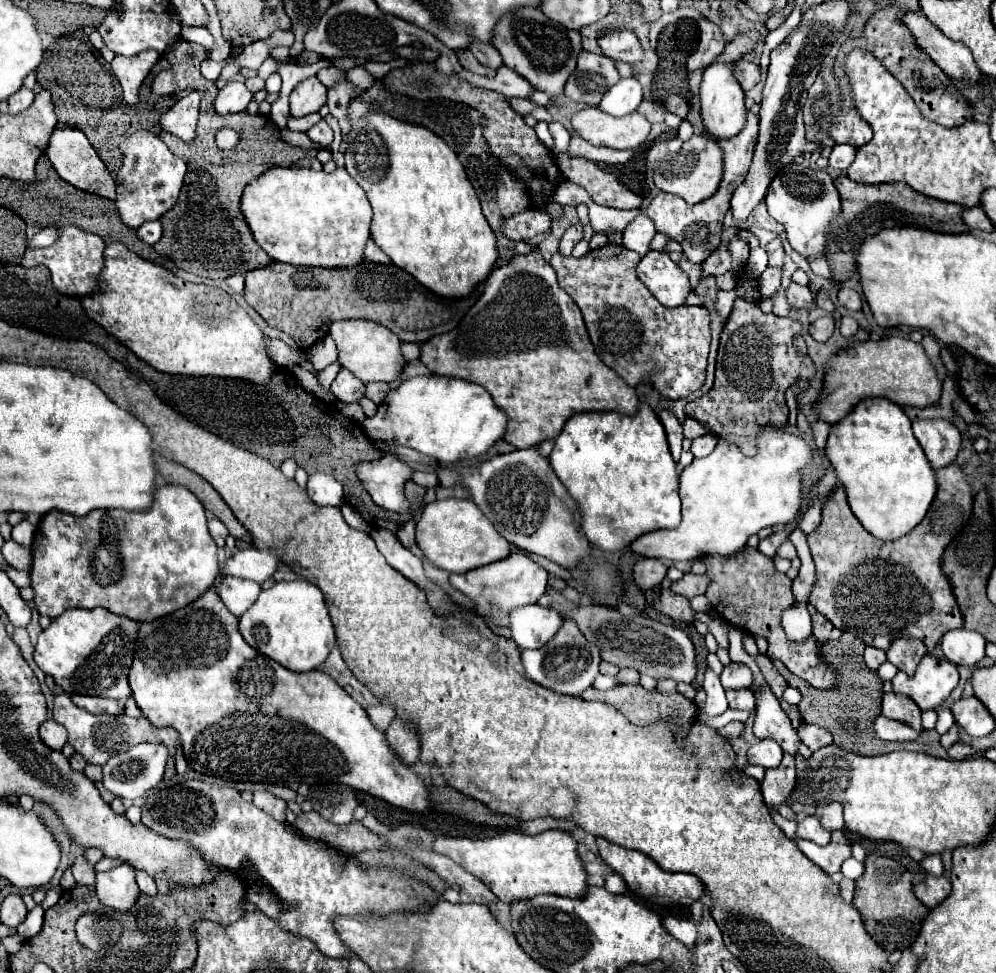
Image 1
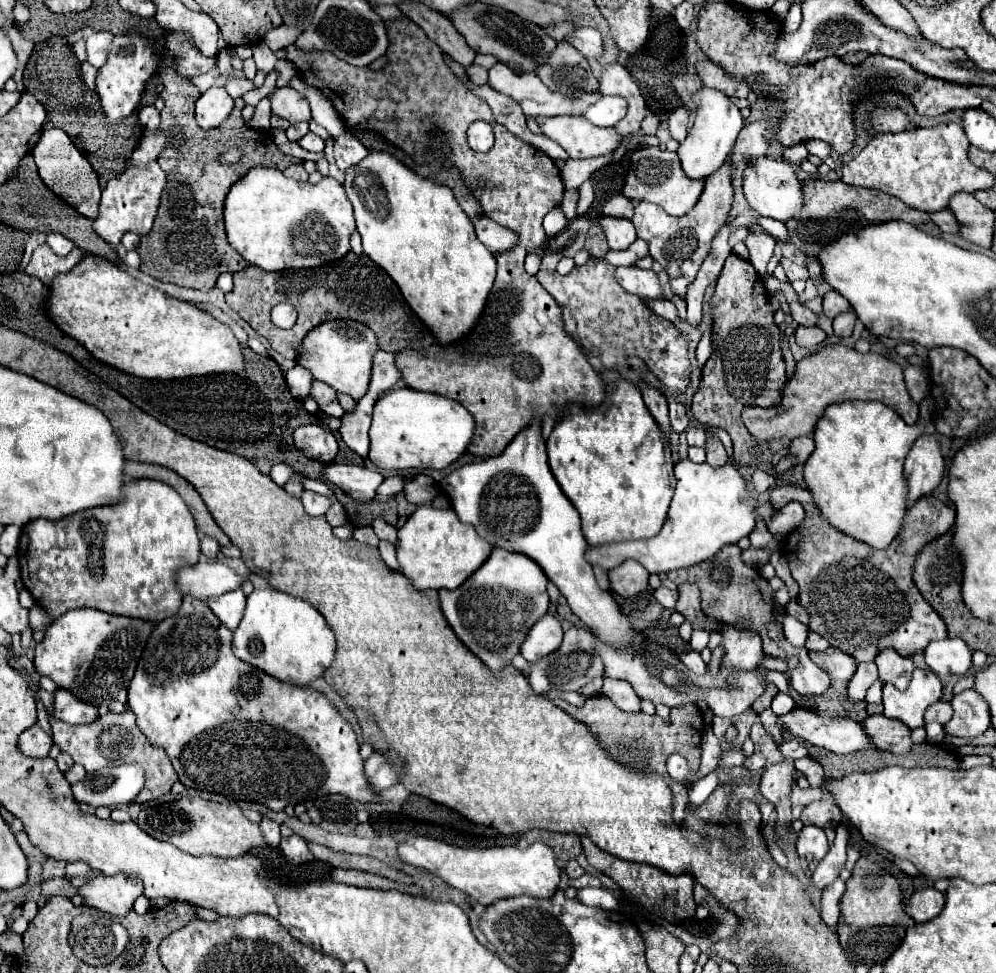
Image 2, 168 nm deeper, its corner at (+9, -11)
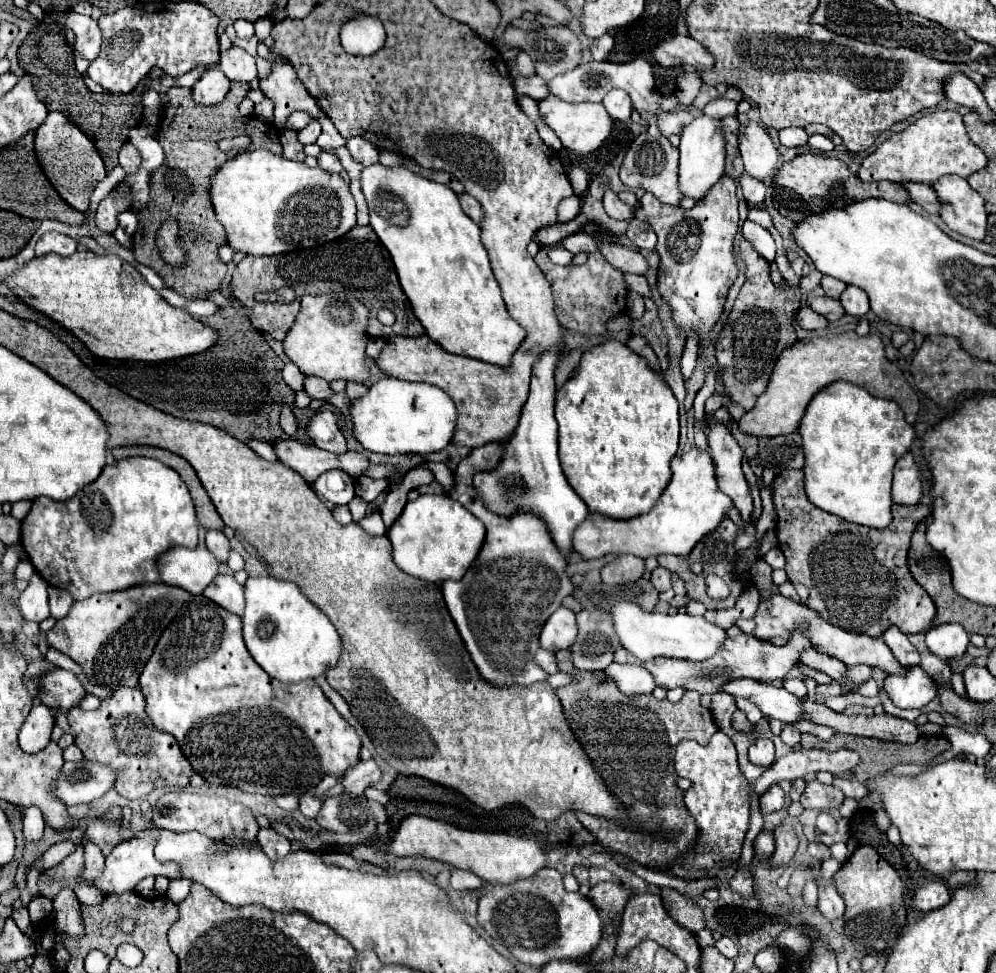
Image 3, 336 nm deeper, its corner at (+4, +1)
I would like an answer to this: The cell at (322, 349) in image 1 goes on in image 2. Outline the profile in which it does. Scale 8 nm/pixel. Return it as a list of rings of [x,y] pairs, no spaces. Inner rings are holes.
[[[295,365],[293,369],[289,369],[285,373],[285,383],[287,383],[287,387],[289,387],[289,391],[291,391],[293,397],[303,399],[311,391],[313,377],[311,377],[311,373],[307,373],[307,369],[303,369],[301,365]]]

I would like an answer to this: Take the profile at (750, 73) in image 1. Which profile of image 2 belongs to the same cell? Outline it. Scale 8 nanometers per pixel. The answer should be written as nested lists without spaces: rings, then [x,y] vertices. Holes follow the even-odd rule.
[[[711,61],[699,63],[697,73],[699,73],[703,85],[715,87],[715,89],[723,91],[729,97],[747,97],[747,93],[749,93],[749,85],[745,81],[729,75],[723,67],[719,67],[719,65],[711,63]]]

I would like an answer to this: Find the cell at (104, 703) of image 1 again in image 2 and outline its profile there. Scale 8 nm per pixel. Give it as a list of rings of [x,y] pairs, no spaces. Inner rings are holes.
[[[57,689],[55,693],[55,709],[53,709],[55,717],[59,717],[65,723],[75,723],[75,725],[83,725],[83,723],[91,723],[99,717],[97,707],[87,705],[83,701],[77,701],[77,697],[73,697],[71,693]]]

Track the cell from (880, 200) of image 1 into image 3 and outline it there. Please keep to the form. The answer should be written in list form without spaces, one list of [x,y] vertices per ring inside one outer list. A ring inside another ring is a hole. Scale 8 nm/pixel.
[[[802,153],[796,155],[792,161],[782,163],[772,183],[772,203],[776,211],[790,221],[800,221],[810,213],[822,213],[828,207],[846,207],[850,203],[864,201],[868,197],[888,199],[894,203],[908,201],[908,193],[900,183],[892,183],[892,181],[864,183],[854,173],[850,173],[844,161],[824,157],[818,153]]]

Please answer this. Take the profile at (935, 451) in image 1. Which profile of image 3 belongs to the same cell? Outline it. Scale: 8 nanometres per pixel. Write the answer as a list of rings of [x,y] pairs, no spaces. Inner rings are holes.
[[[910,453],[900,457],[894,467],[892,479],[892,501],[900,505],[916,505],[922,497],[922,483],[920,483],[920,469]]]

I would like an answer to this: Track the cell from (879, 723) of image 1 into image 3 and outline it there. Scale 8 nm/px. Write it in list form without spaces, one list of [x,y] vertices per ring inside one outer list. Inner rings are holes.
[[[736,679],[736,681],[724,683],[720,691],[752,701],[766,717],[780,719],[784,723],[796,723],[802,719],[800,699],[788,693],[784,687],[778,689],[770,683],[760,683],[752,679]]]

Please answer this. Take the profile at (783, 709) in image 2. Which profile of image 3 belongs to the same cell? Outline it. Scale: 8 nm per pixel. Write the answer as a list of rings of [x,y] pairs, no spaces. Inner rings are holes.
[[[802,677],[786,679],[786,681],[784,681],[784,689],[786,689],[786,691],[790,691],[792,695],[796,695],[796,697],[806,697],[806,693],[808,693],[806,683],[804,683],[804,679],[802,679]]]

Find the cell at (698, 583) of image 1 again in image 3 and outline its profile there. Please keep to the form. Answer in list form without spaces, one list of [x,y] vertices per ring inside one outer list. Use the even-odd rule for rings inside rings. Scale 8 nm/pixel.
[[[656,567],[652,571],[652,577],[650,577],[652,585],[656,591],[668,591],[672,587],[672,581],[670,581],[670,571],[664,569],[664,567]]]

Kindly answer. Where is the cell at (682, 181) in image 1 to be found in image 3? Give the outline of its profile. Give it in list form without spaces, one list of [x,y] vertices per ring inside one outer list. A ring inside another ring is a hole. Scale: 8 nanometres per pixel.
[[[650,125],[628,147],[624,163],[620,167],[620,179],[628,189],[644,189],[650,191],[660,203],[678,205],[682,199],[682,193],[678,189],[678,149],[672,147],[670,141],[660,135],[656,125]],[[642,173],[656,173],[656,175],[642,175]]]

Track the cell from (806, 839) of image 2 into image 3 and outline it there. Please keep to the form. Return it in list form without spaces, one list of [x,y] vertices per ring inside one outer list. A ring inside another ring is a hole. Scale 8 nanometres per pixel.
[[[822,811],[822,813],[818,815],[816,827],[820,829],[820,833],[828,833],[828,835],[834,835],[834,833],[836,833],[836,829],[838,829],[838,823],[836,823],[836,819],[834,819],[830,813]]]

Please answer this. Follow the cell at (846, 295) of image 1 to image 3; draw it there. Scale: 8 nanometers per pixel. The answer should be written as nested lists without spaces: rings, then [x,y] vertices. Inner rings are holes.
[[[822,277],[822,283],[820,283],[820,287],[824,289],[824,293],[826,293],[828,297],[834,297],[834,299],[838,299],[838,297],[844,293],[844,289],[846,289],[846,283],[842,283],[842,281],[834,279],[834,277]]]

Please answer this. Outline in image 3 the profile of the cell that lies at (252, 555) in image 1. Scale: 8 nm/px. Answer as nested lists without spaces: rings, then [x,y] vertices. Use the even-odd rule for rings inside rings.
[[[176,547],[162,553],[156,567],[160,569],[160,581],[176,585],[192,595],[200,595],[206,585],[218,575],[218,561],[206,547]]]

